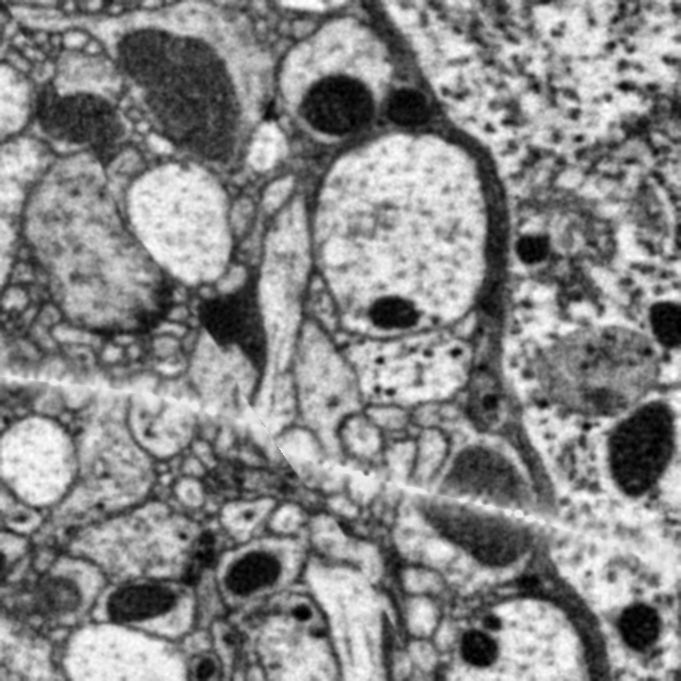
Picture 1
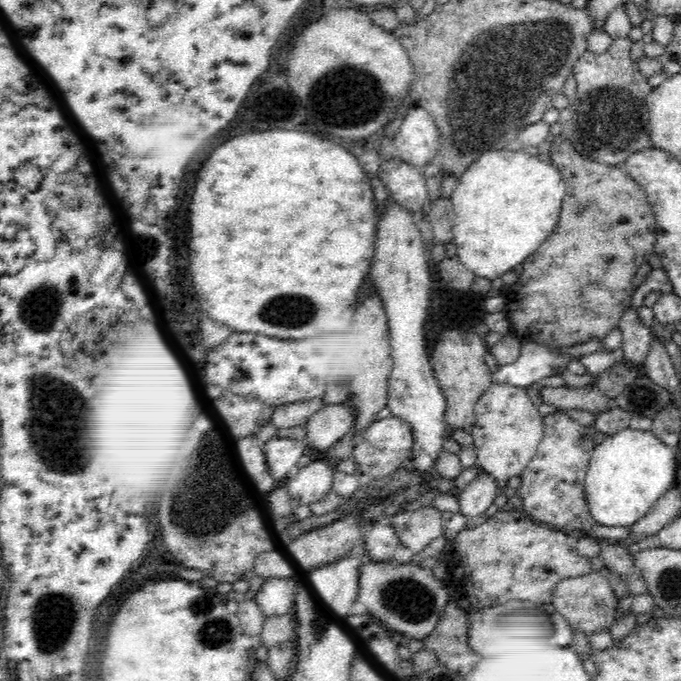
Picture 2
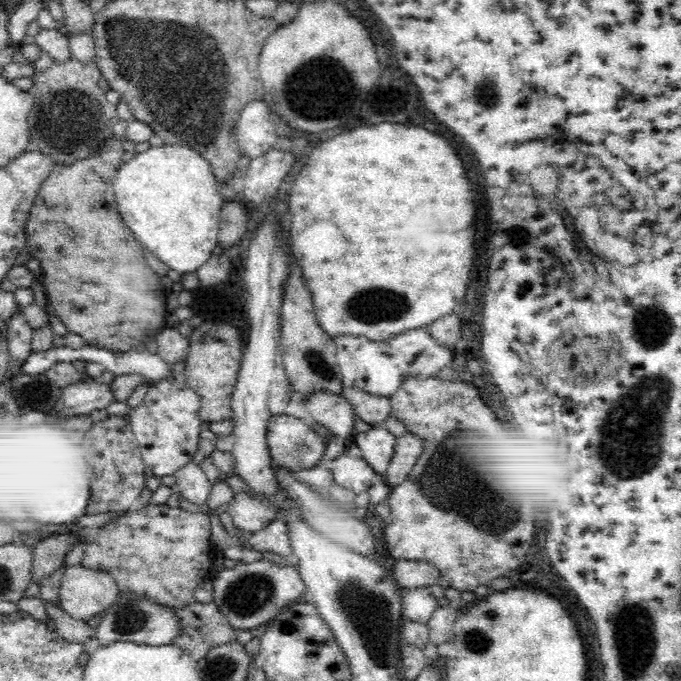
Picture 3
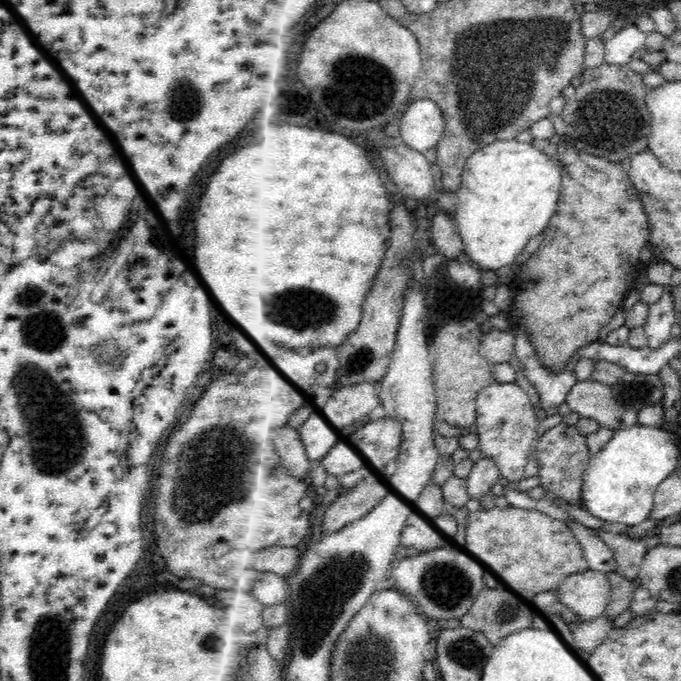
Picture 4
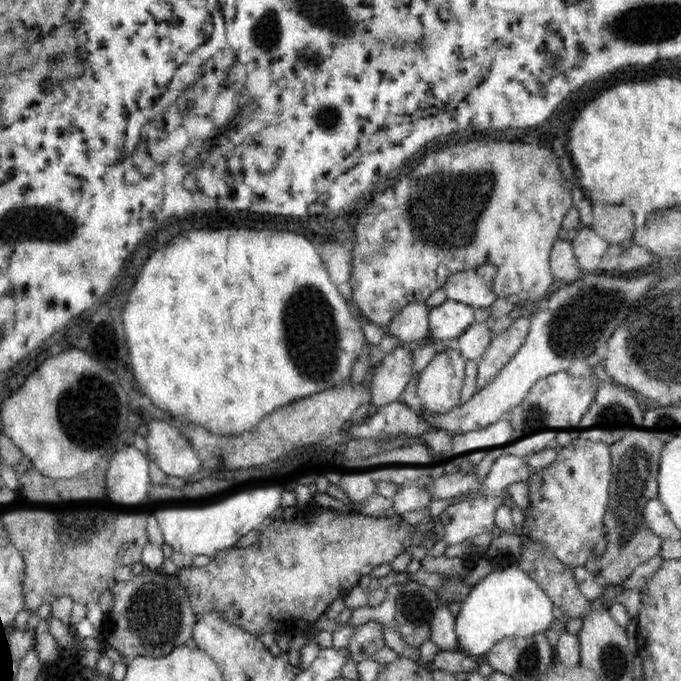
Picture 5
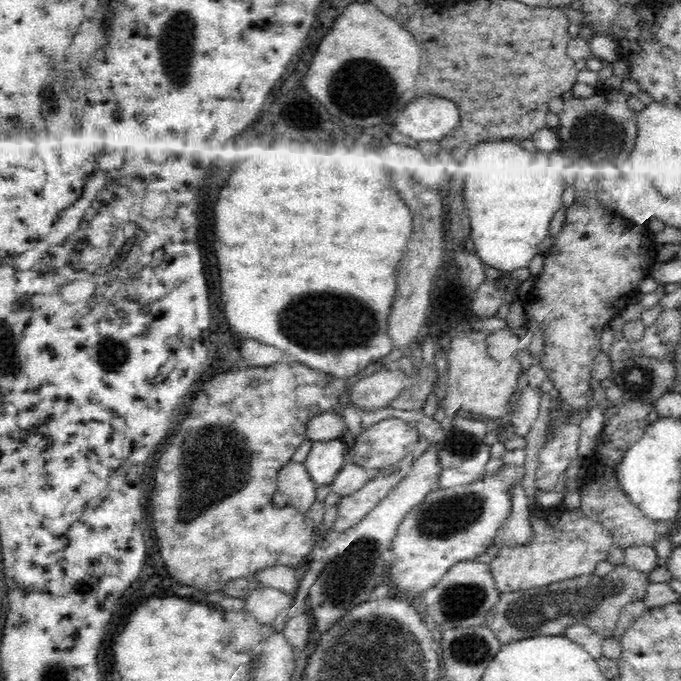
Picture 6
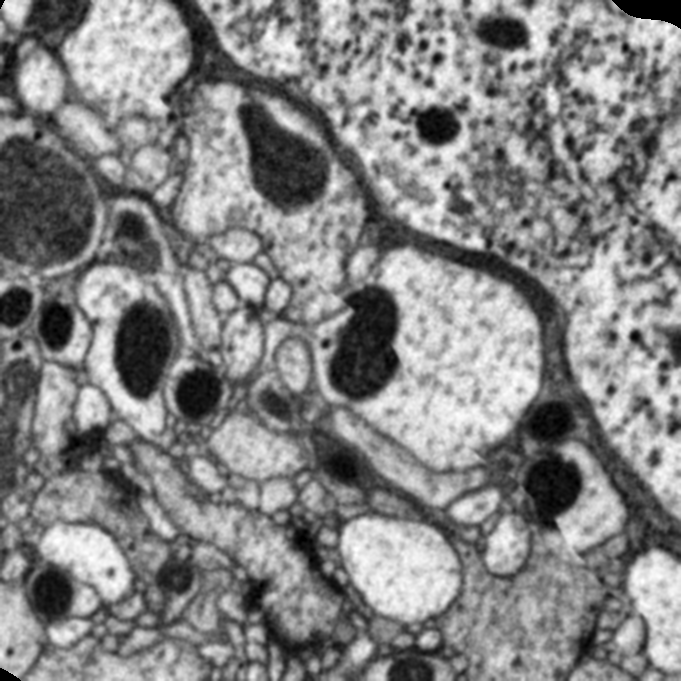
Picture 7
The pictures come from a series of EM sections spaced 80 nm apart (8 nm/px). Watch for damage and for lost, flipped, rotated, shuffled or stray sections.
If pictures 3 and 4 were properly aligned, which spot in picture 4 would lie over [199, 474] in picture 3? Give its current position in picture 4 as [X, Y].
[471, 477]

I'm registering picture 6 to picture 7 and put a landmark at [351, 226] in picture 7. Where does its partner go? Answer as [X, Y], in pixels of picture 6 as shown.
[237, 381]

